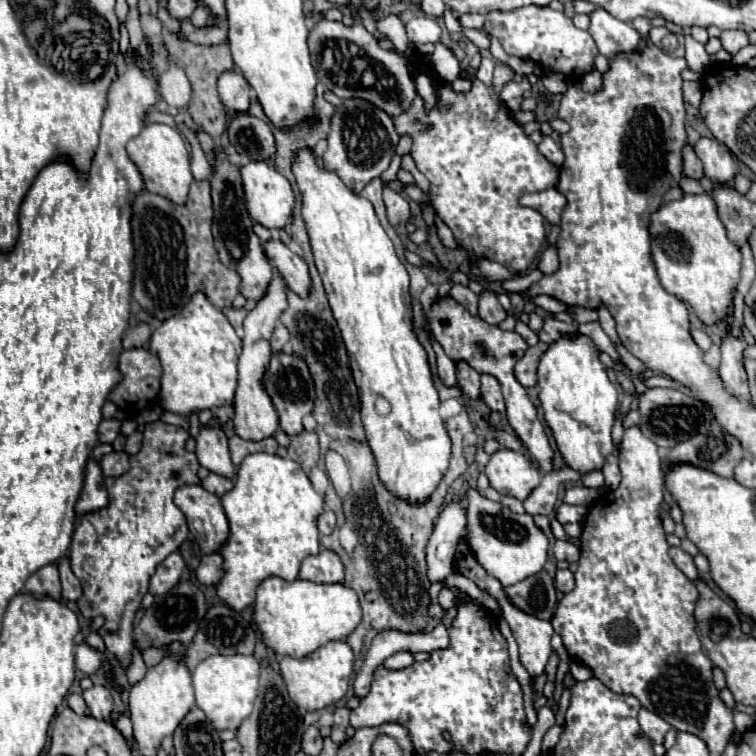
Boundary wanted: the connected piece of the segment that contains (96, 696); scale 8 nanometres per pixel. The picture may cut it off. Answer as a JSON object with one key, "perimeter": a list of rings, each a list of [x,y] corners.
{"perimeter":[[[92,686],[90,690],[82,692],[90,712],[98,720],[108,720],[108,714],[112,712],[112,694],[104,686]]]}

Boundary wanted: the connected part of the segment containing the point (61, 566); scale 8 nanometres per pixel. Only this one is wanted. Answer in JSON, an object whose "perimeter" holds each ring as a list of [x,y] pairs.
{"perimeter":[[[64,556],[58,562],[58,570],[60,570],[60,582],[62,582],[62,600],[68,602],[76,602],[82,596],[82,588],[78,578],[74,576],[74,572],[70,570],[70,560]]]}

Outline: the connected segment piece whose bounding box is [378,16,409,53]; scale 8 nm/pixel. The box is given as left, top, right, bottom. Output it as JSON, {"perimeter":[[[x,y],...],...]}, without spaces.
{"perimeter":[[[388,16],[384,20],[378,20],[378,30],[382,34],[386,34],[392,42],[396,42],[397,48],[401,48],[401,53],[406,50],[406,46],[409,45],[406,30],[404,30],[404,24],[400,22],[398,16]]]}

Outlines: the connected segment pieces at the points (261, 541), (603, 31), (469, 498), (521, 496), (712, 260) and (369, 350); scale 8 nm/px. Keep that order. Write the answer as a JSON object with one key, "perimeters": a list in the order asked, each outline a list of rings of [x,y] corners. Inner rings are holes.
{"perimeters":[[[[250,454],[238,468],[234,488],[222,496],[230,522],[230,538],[220,548],[224,576],[218,596],[234,610],[252,606],[256,588],[264,578],[278,576],[288,582],[298,578],[304,558],[320,552],[318,516],[324,510],[324,496],[318,494],[298,462],[276,454]]],[[[596,8],[590,14],[588,32],[594,38],[598,52],[606,58],[614,58],[614,54],[622,50],[636,50],[638,46],[638,32],[602,8]]],[[[468,490],[466,494],[466,512],[466,542],[474,552],[476,560],[482,564],[482,568],[502,586],[516,584],[544,568],[548,556],[548,538],[532,522],[530,514],[514,514],[502,502],[492,502],[476,490]]],[[[500,448],[490,456],[486,476],[502,496],[512,496],[518,500],[526,500],[540,484],[540,472],[532,460],[522,452],[508,448]]],[[[702,178],[702,186],[702,194],[686,194],[682,200],[666,202],[658,212],[654,212],[650,236],[652,258],[662,286],[670,294],[688,302],[702,324],[712,326],[730,318],[734,288],[740,284],[742,252],[726,236],[726,228],[712,200],[714,184],[708,178]]],[[[310,150],[298,152],[292,170],[302,192],[302,216],[310,234],[316,268],[322,276],[330,308],[348,350],[352,376],[358,386],[362,424],[366,430],[368,446],[378,464],[378,478],[384,488],[398,500],[406,500],[408,504],[426,504],[448,470],[450,436],[438,412],[440,400],[438,390],[434,388],[428,354],[414,334],[408,272],[398,260],[392,240],[380,226],[380,220],[376,218],[374,208],[366,198],[350,192],[336,174],[320,168]],[[378,398],[384,398],[390,404],[390,410],[386,414],[380,414],[376,410]]]]}

